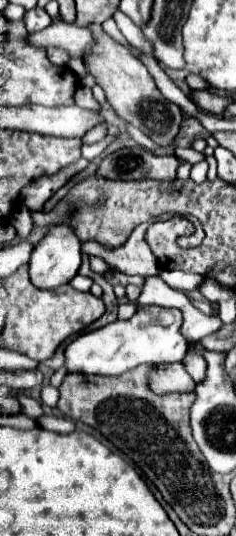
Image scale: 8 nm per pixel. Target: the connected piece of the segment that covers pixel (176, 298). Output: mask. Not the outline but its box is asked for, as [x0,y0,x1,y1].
[136,275,204,321]

